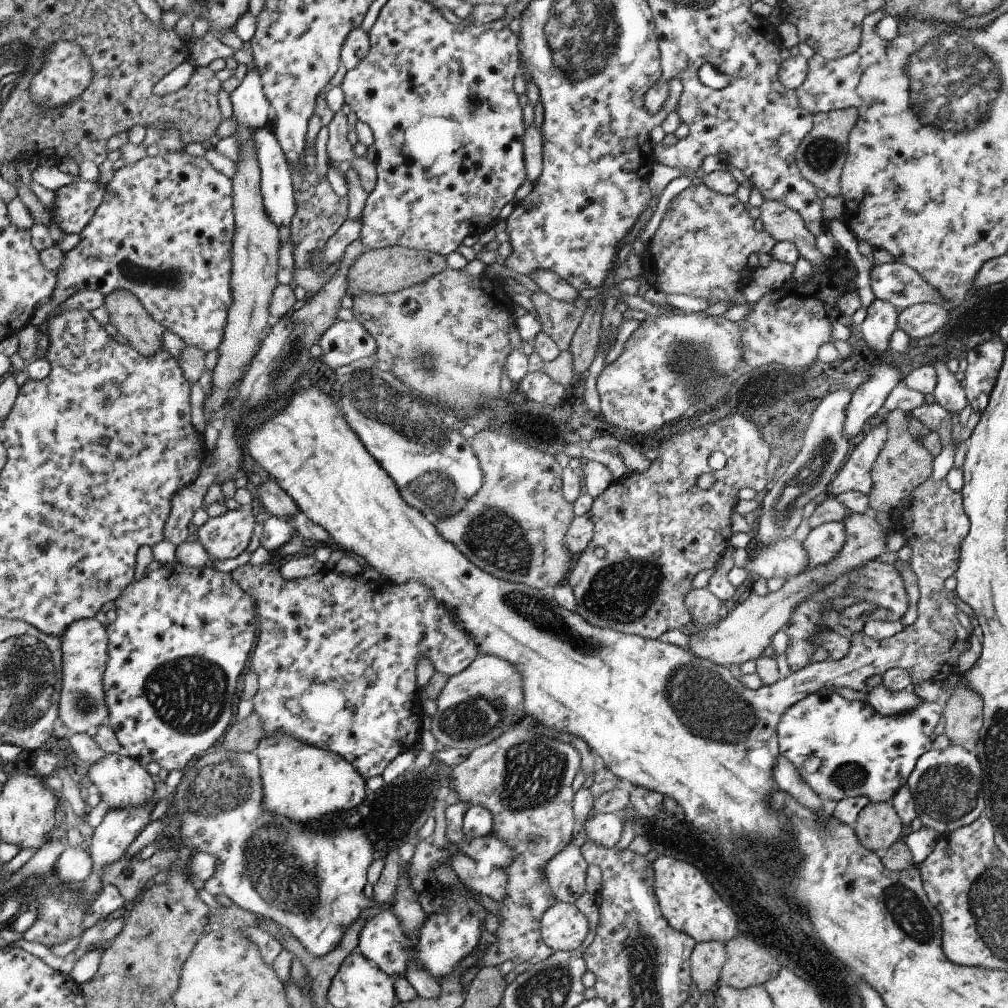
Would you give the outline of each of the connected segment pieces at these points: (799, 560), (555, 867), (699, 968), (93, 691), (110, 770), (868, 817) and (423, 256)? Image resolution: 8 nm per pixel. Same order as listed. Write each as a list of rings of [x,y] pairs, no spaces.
[[[794,538],[763,545],[757,554],[746,569],[766,579],[775,576],[786,582],[809,566],[808,553],[803,544]]]
[[[568,843],[568,846],[560,851],[557,855],[554,855],[544,866],[543,873],[548,881],[550,890],[558,901],[564,901],[567,903],[574,903],[584,892],[586,880],[586,869],[589,863],[583,857],[580,847]]]
[[[708,941],[696,943],[691,954],[691,977],[702,993],[718,986],[719,976],[727,961],[725,943]]]
[[[96,618],[73,622],[60,637],[64,652],[64,682],[58,705],[59,720],[71,733],[88,733],[91,737],[102,723],[108,723],[104,674],[109,662],[109,634]]]
[[[106,754],[99,761],[89,765],[88,776],[102,801],[112,809],[138,808],[144,804],[154,804],[154,780],[140,766],[137,759],[127,754]]]
[[[880,801],[868,803],[852,827],[868,850],[881,855],[901,838],[903,825],[892,802]]]
[[[400,245],[364,251],[349,270],[350,294],[360,291],[391,293],[415,284],[442,272],[447,267],[446,257],[432,251],[419,251]]]

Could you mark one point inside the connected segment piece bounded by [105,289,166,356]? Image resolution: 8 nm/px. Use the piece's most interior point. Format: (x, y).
(126, 311)

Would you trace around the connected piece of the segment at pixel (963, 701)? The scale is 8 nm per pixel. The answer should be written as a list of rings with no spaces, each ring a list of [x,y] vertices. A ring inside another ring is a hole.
[[[962,682],[954,693],[943,700],[945,729],[943,734],[952,745],[960,745],[974,751],[983,725],[983,700]]]

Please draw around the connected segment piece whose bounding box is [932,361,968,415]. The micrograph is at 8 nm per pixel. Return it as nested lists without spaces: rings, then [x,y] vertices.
[[[935,361],[932,365],[938,375],[938,382],[933,390],[936,402],[952,415],[959,415],[968,403],[962,385],[956,381],[944,362]]]

